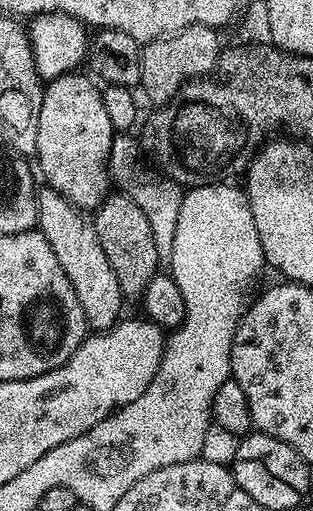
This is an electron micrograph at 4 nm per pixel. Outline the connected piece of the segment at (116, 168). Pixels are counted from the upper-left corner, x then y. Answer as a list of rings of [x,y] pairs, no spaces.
[[[122,132],[115,135],[111,144],[111,160],[109,162],[109,171],[113,181],[128,198],[138,204],[138,208],[145,213],[150,223],[151,232],[154,233],[154,244],[157,245],[158,256],[161,263],[169,263],[173,254],[174,231],[177,227],[178,212],[181,211],[181,200],[184,195],[183,187],[171,178],[165,177],[155,169],[148,169],[140,162],[142,147],[139,139],[128,132]]]

